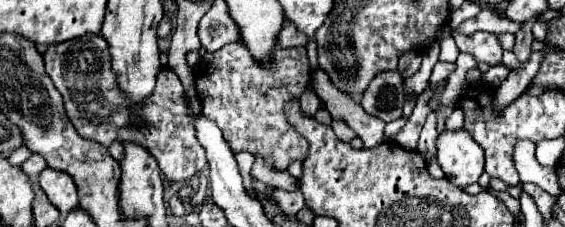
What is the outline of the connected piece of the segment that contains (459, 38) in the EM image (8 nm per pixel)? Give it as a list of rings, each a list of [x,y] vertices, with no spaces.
[[[457,30],[451,32],[459,50],[473,54],[473,58],[479,62],[485,62],[489,66],[499,66],[503,58],[503,48],[499,38],[493,38],[491,32],[475,32],[471,36],[459,34]]]

